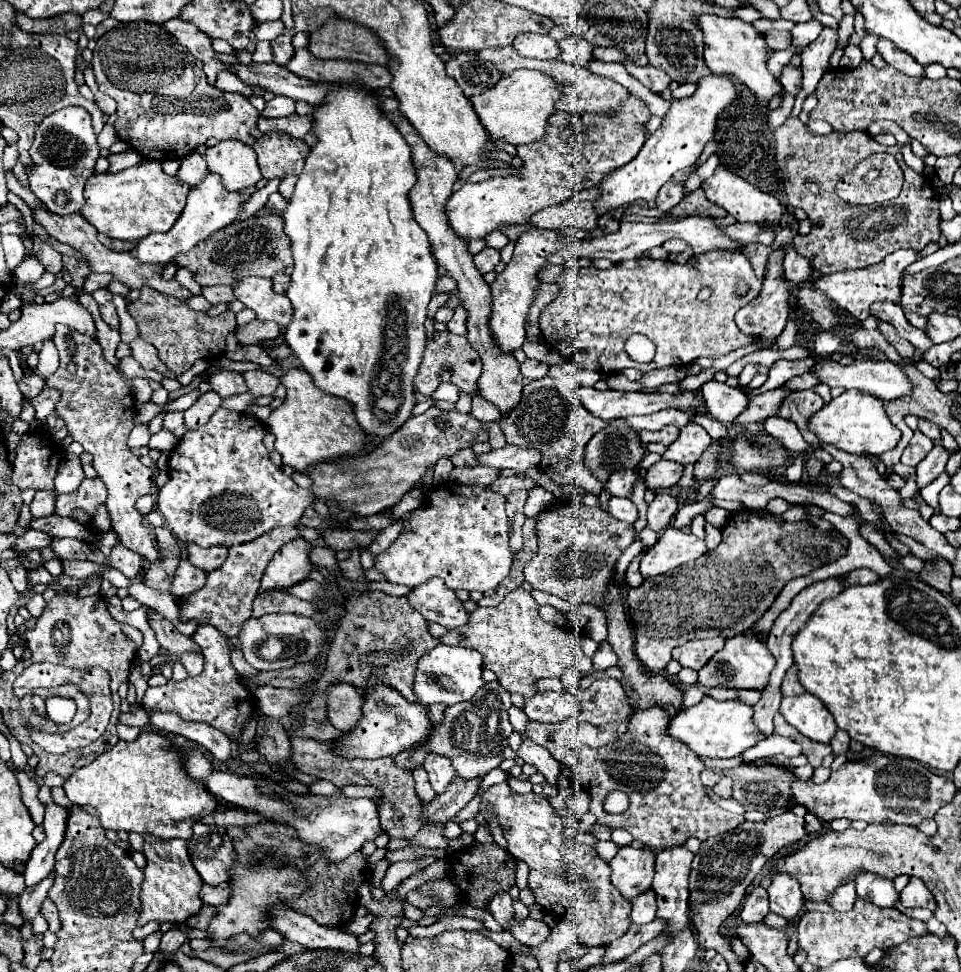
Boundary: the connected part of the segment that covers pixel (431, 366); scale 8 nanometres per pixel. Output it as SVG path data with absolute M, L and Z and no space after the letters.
M443 331L443 333L435 333L435 337L427 343L425 353L423 353L423 361L421 361L417 375L413 379L413 389L423 395L433 395L433 391L437 389L439 383L453 383L459 387L461 393L477 397L479 395L479 389L477 389L479 373L481 373L479 355L469 347L467 339L453 335L449 331Z

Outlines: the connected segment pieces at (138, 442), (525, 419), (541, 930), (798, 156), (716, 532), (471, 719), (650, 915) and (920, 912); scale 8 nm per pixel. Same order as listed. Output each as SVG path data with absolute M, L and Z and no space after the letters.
M137 425L137 427L133 427L133 431L129 433L129 445L135 449L135 447L143 447L143 445L147 445L149 443L149 437L151 437L151 433L149 433L149 429L147 429L147 425Z
M543 377L537 381L531 381L523 387L523 397L521 403L505 417L499 419L499 425L505 433L507 443L519 445L519 447L533 447L541 453L541 463L539 469L557 485L567 485L567 483L577 483L585 491L599 495L601 483L585 469L583 463L583 453L587 441L601 431L607 423L603 419L597 419L595 415L587 413L581 407L579 411L573 411L575 405L571 405L555 387L555 379Z
M513 917L509 921L509 925L511 925L509 927L509 933L517 941L521 941L523 945L531 945L531 947L539 945L547 937L547 933L549 933L549 927L545 925L545 921L537 921L537 919L531 919L531 917L525 917L521 921L517 921Z
M787 119L779 129L775 129L775 143L775 159L783 173L785 199L789 205L805 209L807 217L813 221L813 231L809 235L793 239L797 253L807 257L813 269L821 273L861 269L883 261L883 257L897 249L921 251L925 245L941 239L937 191L929 177L915 173L905 162L901 163L905 185L901 195L889 203L879 207L853 207L835 195L835 185L841 175L853 171L859 161L874 153L889 153L896 158L896 154L901 153L898 145L887 147L877 143L867 131L851 131L843 135L833 131L817 137L811 135L799 119Z
M705 521L705 543L707 543L707 551L713 551L721 541L721 529L717 529L715 525L711 525L709 521Z
M493 681L483 685L483 689L479 689L479 693L471 701L447 707L447 713L443 721L435 727L433 735L429 737L429 743L395 755L393 757L395 765L413 771L417 767L423 767L423 757L427 757L427 753L439 753L451 759L459 777L479 779L491 769L499 767L503 759L515 759L517 753L511 751L507 745L507 737L513 733L513 727L507 719L507 709L511 707L509 695L511 695L509 691L505 691L497 681Z
M647 891L641 893L639 897L633 899L633 911L631 911L631 921L635 925L643 925L643 923L651 923L655 919L655 893Z
M898 901L895 904L895 907L897 909L899 909L899 911L904 913L905 915L907 915L907 916L909 916L911 918L914 918L914 919L921 920L923 922L927 922L934 915L934 913L932 911L930 911L929 909L924 909L924 908L908 909L908 908L904 908L901 905L900 901Z

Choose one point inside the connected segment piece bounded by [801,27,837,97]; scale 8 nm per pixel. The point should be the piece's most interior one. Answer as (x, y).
(815, 58)

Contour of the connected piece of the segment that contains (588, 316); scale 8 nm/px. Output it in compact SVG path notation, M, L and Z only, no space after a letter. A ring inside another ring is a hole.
M711 251L711 253L701 253L697 257L697 261L699 261L697 263L699 269L671 263L671 261L655 261L655 259L647 259L647 261L631 259L631 261L615 263L609 269L587 267L587 287L581 279L565 281L565 285L561 287L561 293L555 297L555 301L551 301L545 307L545 311L539 315L539 329L545 337L545 341L563 359L573 361L577 367L593 369L599 373L601 371L619 373L627 367L639 367L645 373L651 369L671 367L671 365L683 367L683 365L697 361L699 357L721 357L729 351L751 345L753 337L745 337L733 321L735 313L761 291L761 281L755 277L747 257L741 253L731 253L731 251L727 251L727 253ZM739 281L745 281L749 285L749 291L741 297L735 293L735 287ZM707 285L713 287L713 295L707 301L699 301L697 293ZM635 333L641 333L655 343L657 355L651 363L641 365L627 355L625 341Z

